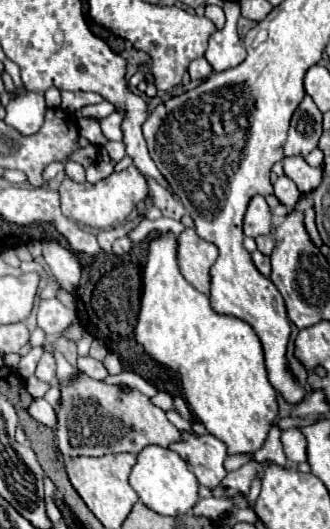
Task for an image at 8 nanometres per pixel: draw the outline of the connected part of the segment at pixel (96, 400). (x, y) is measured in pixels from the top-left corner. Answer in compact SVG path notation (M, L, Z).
M80 373L70 387L62 387L60 391L62 403L56 411L56 443L64 457L102 457L110 453L138 455L148 445L168 447L182 439L182 433L166 419L166 413L136 389L122 393L116 385L106 385L104 381L96 381Z

